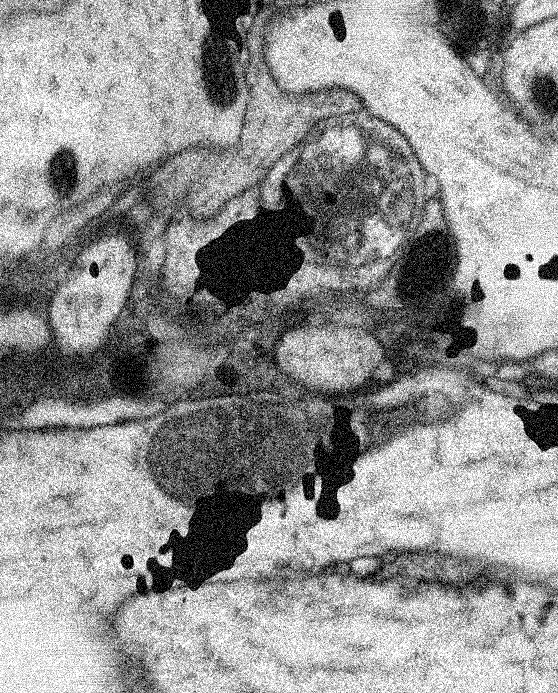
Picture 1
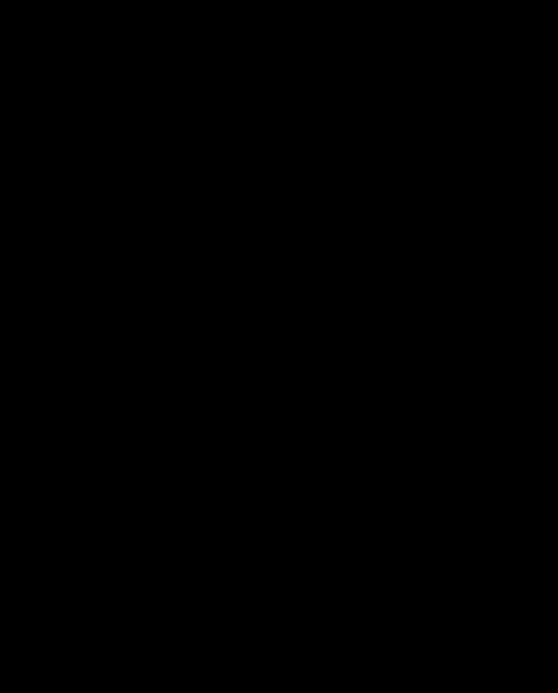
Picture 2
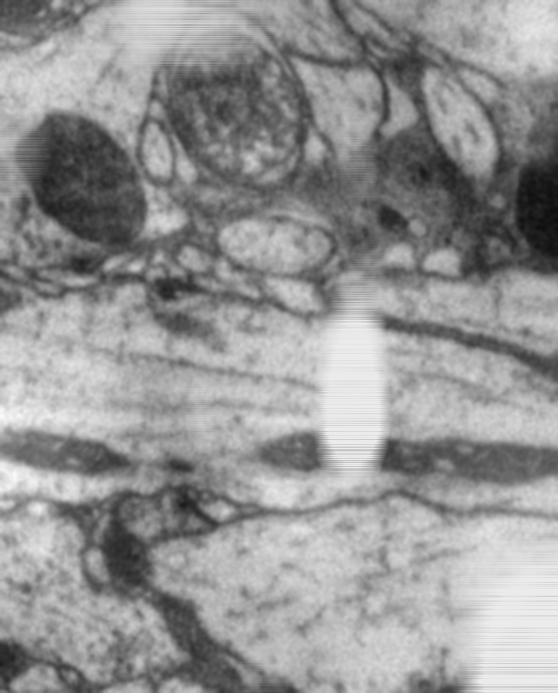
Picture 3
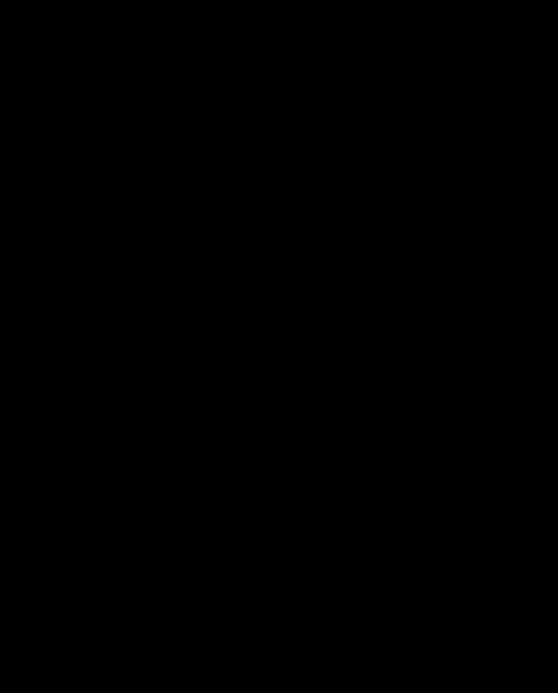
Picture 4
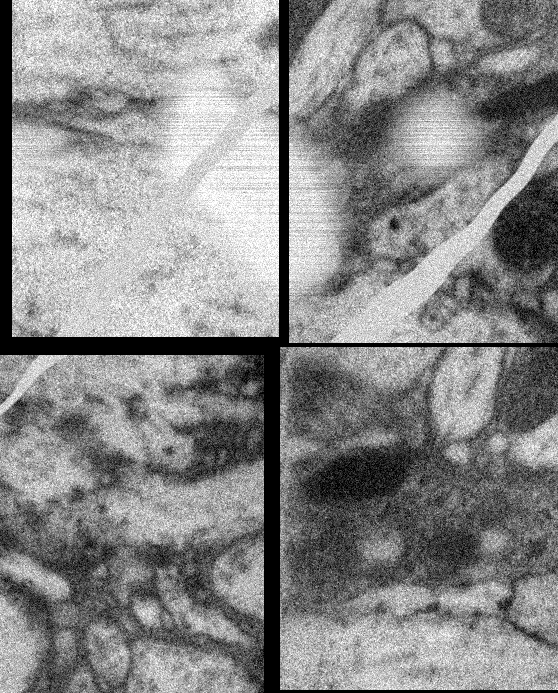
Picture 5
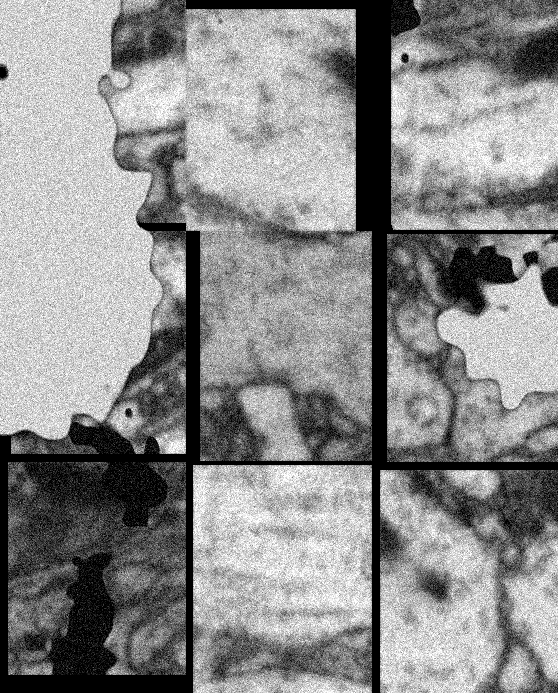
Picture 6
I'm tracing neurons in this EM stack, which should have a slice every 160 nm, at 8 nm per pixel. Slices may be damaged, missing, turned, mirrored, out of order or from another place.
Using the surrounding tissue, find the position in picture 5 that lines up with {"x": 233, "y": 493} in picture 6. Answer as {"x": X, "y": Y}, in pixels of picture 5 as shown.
{"x": 301, "y": 658}

